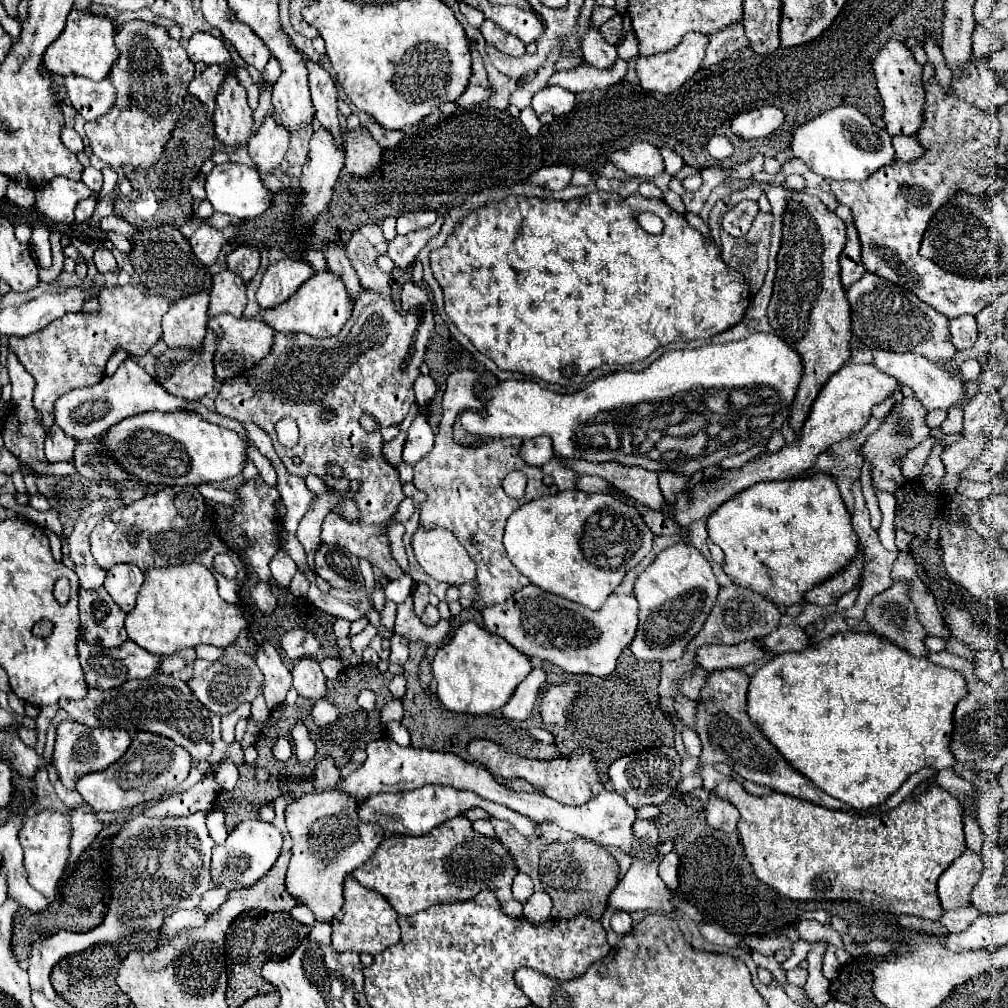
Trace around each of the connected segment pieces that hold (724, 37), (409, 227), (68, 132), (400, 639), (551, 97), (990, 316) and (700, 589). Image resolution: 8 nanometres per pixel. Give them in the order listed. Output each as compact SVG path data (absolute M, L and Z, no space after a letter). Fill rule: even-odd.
M742 26L730 28L726 32L712 34L710 42L708 42L708 48L706 48L706 56L704 56L700 68L702 70L712 68L712 66L724 62L726 58L730 58L734 52L746 50L746 48L748 48L748 40L744 36L744 28Z
M428 210L428 212L406 212L406 214L400 214L398 220L396 220L396 230L398 234L408 234L408 232L414 232L418 228L428 228L430 224L436 222L436 212Z
M62 128L62 142L66 144L66 148L70 152L82 152L84 150L84 144L82 144L82 138L76 134L74 128Z
M396 634L390 638L392 646L390 646L390 662L396 662L396 664L404 664L408 660L408 640L402 636L402 634Z
M546 86L532 98L532 110L536 116L550 112L554 116L568 114L576 104L576 96L570 90L564 90L560 86Z
M992 306L982 308L982 312L976 316L976 320L978 320L978 330L986 330L994 322L994 308Z
M676 542L662 550L656 560L646 566L634 584L638 600L638 628L630 644L632 654L644 662L676 662L684 656L686 646L704 626L718 594L716 576L708 560L690 544Z

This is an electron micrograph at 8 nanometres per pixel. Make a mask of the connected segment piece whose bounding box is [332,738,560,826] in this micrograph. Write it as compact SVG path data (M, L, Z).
M380 738L366 746L366 762L350 772L346 778L340 778L332 786L336 792L348 792L350 796L356 796L356 800L364 800L368 796L380 794L380 792L404 792L414 790L424 784L444 784L452 786L456 790L470 790L490 802L502 804L518 814L524 814L536 822L554 822L560 826L560 804L548 796L542 794L528 794L528 792L514 792L496 782L496 778L480 764L470 764L458 758L456 754L444 754L444 752L430 752L430 750L418 750L418 748L402 748L392 738Z

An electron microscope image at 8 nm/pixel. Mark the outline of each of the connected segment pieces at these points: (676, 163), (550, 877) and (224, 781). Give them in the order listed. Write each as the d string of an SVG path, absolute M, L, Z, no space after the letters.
M662 148L660 152L662 152L662 158L664 158L666 172L668 172L670 176L676 176L676 174L686 166L686 164L684 164L684 160L682 160L676 152L672 152L670 148Z
M570 840L566 844L552 842L540 856L540 880L552 898L552 916L570 920L580 912L590 912L594 918L602 916L608 894L616 888L620 878L618 862L596 842Z
M222 762L216 770L216 782L222 790L234 790L238 780L238 768L232 762Z

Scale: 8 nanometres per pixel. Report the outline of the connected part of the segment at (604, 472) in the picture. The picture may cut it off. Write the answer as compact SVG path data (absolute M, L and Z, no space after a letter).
M564 460L566 466L574 468L580 474L596 474L614 484L624 494L632 496L636 502L660 510L664 504L664 496L658 488L658 474L640 466L622 466L616 462L592 464L584 460Z

